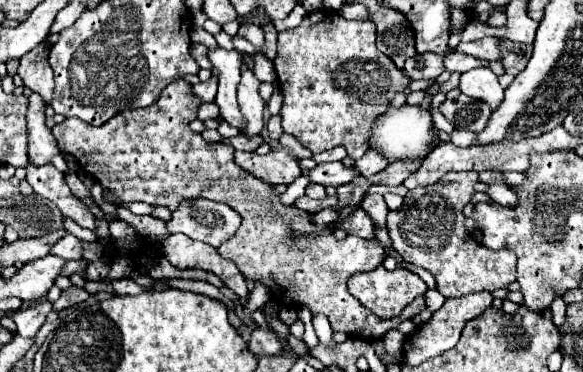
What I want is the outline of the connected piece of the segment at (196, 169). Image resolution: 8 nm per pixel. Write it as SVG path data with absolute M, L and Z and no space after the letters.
M179 79L175 83L169 83L163 89L161 97L147 109L123 111L123 113L115 115L113 119L109 119L101 127L91 127L91 125L83 123L81 119L71 117L71 119L65 119L63 123L55 125L53 135L57 139L59 151L71 153L79 161L83 171L93 175L103 185L105 191L111 191L117 197L119 205L133 203L133 201L145 201L145 203L161 205L174 211L183 201L203 197L203 199L225 203L231 209L235 209L243 217L243 223L237 229L237 233L233 235L233 239L229 239L227 243L223 243L219 247L221 255L225 259L233 261L247 279L253 279L253 281L257 279L257 281L265 283L271 289L271 299L275 299L277 303L283 303L283 307L307 305L311 309L311 313L323 313L329 319L333 331L347 333L355 339L371 339L371 337L377 339L377 337L383 337L389 329L397 327L401 321L413 319L415 315L419 315L425 309L423 297L415 299L411 303L411 307L405 309L405 313L399 313L397 317L391 317L391 319L381 319L375 313L371 313L369 309L365 309L347 291L347 279L353 273L375 269L381 263L381 259L385 259L383 247L373 241L359 239L359 237L345 237L343 241L337 241L333 237L333 225L315 225L309 213L299 211L297 207L285 207L281 203L279 195L275 195L271 191L273 189L271 185L263 183L261 179L255 179L253 175L247 175L245 171L241 171L235 165L231 145L207 143L199 133L191 131L189 123L197 119L199 105L201 105L201 101L191 91L191 85L185 79Z

